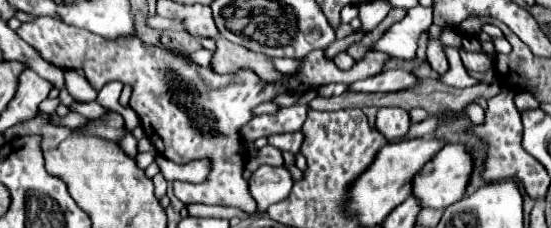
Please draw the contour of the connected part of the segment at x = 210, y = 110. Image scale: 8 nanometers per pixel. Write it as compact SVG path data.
M36 17L33 22L25 22L17 28L17 34L21 34L21 38L25 42L29 42L33 48L39 50L39 54L63 68L63 70L71 70L75 68L83 68L85 78L93 84L95 90L101 90L107 82L111 80L119 80L123 84L129 84L133 88L131 94L131 108L137 112L139 120L141 120L141 128L145 130L147 138L153 142L153 146L157 148L157 152L161 156L165 156L167 160L173 160L175 164L189 164L193 160L209 160L211 162L211 170L209 176L205 178L205 182L199 184L191 184L191 182L173 182L173 192L175 196L183 202L183 204L219 204L219 206L233 206L245 212L255 212L257 204L253 200L253 196L249 194L249 184L243 178L243 170L245 170L245 162L247 162L247 148L243 144L243 138L239 134L241 126L245 126L251 118L253 118L253 108L261 102L269 102L273 98L277 98L283 92L307 92L331 82L343 82L343 84L351 84L355 80L365 80L369 76L375 76L379 72L383 72L385 62L391 58L385 52L367 52L365 58L361 58L359 62L355 62L355 66L351 70L341 70L335 66L335 62L331 58L325 56L325 50L313 50L313 54L307 54L305 58L301 58L299 70L293 74L281 74L281 78L277 82L265 82L261 80L253 70L249 68L241 68L233 74L217 74L213 68L201 68L197 66L187 54L179 52L179 50L167 50L167 48L159 48L159 46L149 46L143 44L139 38L119 38L117 42L109 42L89 30L81 30L75 26L69 26L57 18Z

